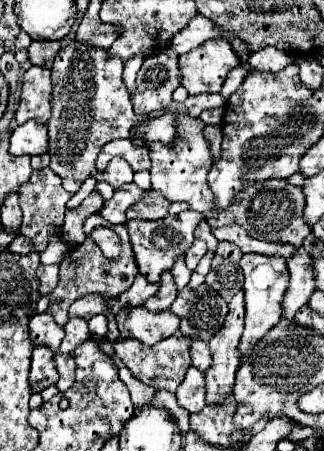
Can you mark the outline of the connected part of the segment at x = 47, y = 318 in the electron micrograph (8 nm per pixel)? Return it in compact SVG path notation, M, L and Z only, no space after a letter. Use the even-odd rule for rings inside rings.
M49 311L45 313L37 313L31 323L29 323L29 333L31 333L31 339L35 341L35 345L47 345L51 347L53 351L59 349L59 343L63 341L65 337L65 331L63 327L59 327L55 323L55 319L51 317Z

